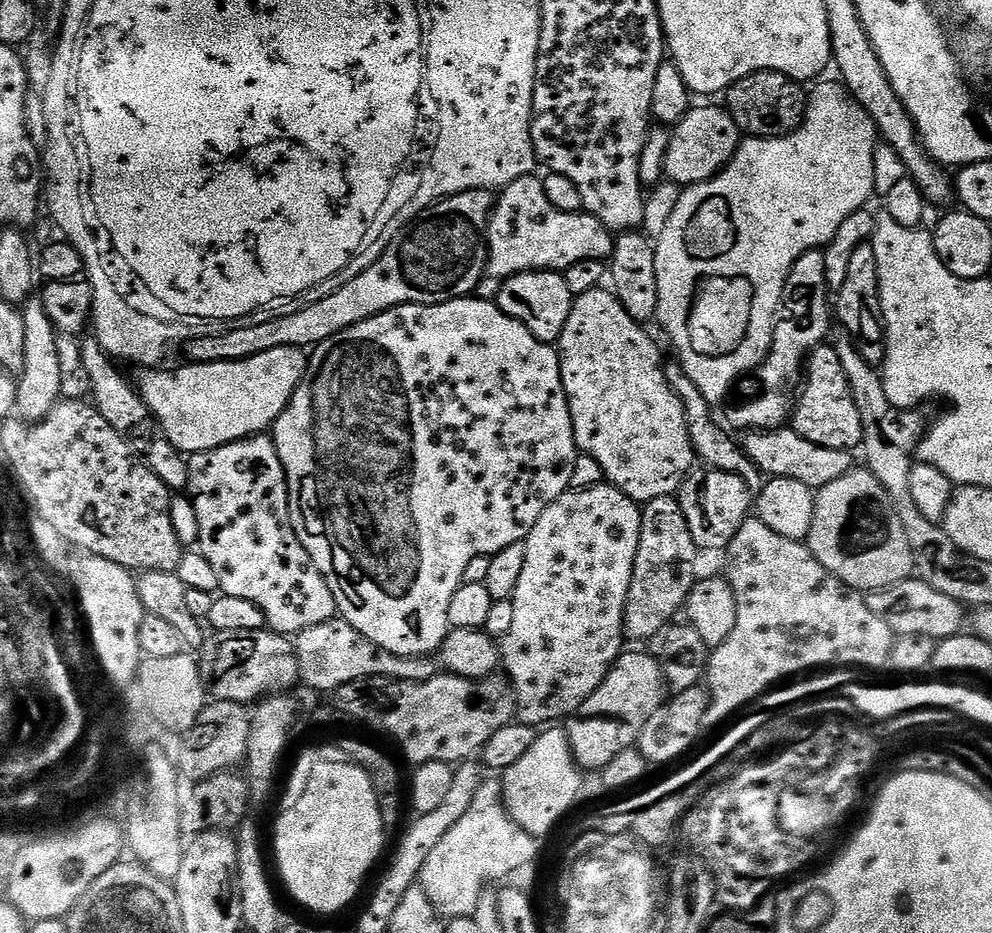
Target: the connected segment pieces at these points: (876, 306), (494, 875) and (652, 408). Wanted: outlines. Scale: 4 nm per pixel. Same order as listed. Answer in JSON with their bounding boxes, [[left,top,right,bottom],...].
[[834,243,884,366],[419,783,537,917],[558,287,697,506]]

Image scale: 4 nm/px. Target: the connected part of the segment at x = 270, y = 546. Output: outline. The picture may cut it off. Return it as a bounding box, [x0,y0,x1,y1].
[187,434,337,638]

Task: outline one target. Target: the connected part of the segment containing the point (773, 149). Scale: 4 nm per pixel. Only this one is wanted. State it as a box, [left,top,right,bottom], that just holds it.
[655,83,878,406]

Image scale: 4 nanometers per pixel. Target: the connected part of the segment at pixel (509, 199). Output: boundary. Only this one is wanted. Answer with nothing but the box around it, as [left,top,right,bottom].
[478,175,614,301]

